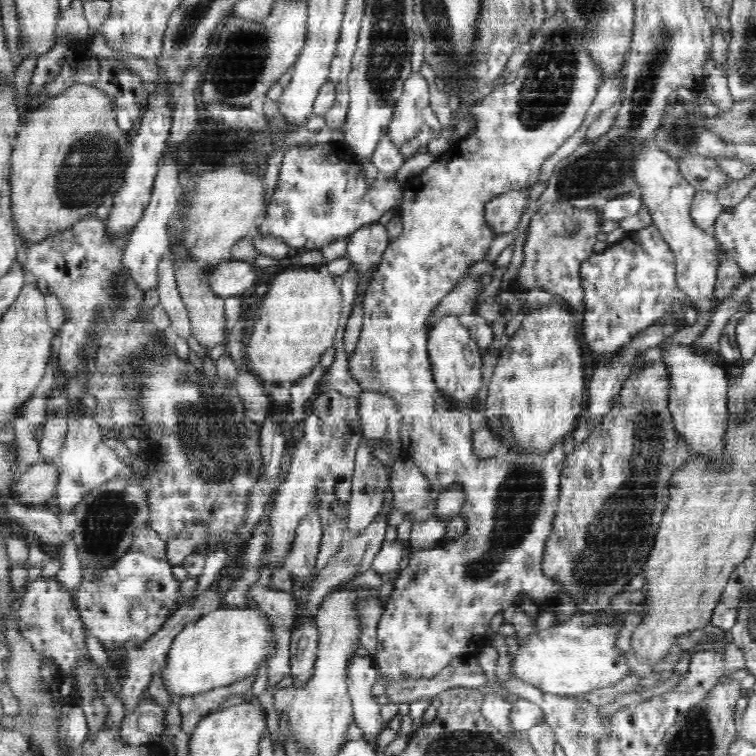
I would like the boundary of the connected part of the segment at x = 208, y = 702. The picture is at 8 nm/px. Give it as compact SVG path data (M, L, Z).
M258 671L251 673L246 679L234 682L232 685L208 690L207 693L181 697L179 704L183 731L187 734L193 734L193 726L197 726L197 723L200 723L200 720L205 718L208 710L218 709L222 702L233 695L242 695L250 691L257 674Z

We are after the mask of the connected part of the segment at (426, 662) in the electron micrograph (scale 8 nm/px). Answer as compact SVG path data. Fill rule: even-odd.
M560 9L555 12L553 17L545 19L543 25L533 33L533 37L529 41L531 44L530 53L518 72L516 72L509 81L505 82L502 87L498 87L490 94L486 95L482 104L475 106L474 113L476 117L478 117L478 124L476 125L474 136L460 139L460 146L458 146L458 148L454 146L454 148L450 148L450 150L447 150L438 158L434 158L431 165L404 185L403 202L400 207L400 218L404 224L403 231L396 241L389 243L388 249L383 254L383 262L378 265L376 272L374 272L367 286L367 291L364 293L363 322L361 324L359 340L358 343L356 343L354 352L351 352L347 356L348 370L351 377L358 381L358 384L363 390L375 390L380 394L387 394L396 399L402 415L402 420L400 422L402 453L410 457L416 463L416 467L420 469L420 473L422 473L424 477L427 477L432 491L444 491L455 482L459 482L463 488L463 492L468 492L468 508L461 508L462 514L464 514L466 520L468 520L468 530L466 530L466 534L451 541L439 543L438 547L411 552L408 566L400 571L397 575L397 579L394 581L393 591L388 597L385 610L377 624L376 638L378 641L378 652L376 652L374 658L376 658L375 664L378 670L378 678L372 690L374 697L387 695L389 688L387 681L433 678L446 668L448 664L451 664L454 658L466 658L479 651L490 641L490 637L486 635L488 628L490 628L490 620L494 618L494 615L499 610L512 605L519 596L528 596L532 603L540 609L545 609L548 608L550 603L555 599L562 587L560 581L556 581L554 578L548 578L548 575L546 575L541 568L548 536L553 532L553 524L560 494L560 481L563 476L564 461L567 457L567 454L564 453L562 442L556 443L550 451L544 454L522 453L515 452L515 450L507 452L503 450L496 457L480 458L476 456L476 454L474 454L474 449L472 449L473 432L470 429L469 415L460 411L458 407L456 407L454 399L452 399L450 395L446 395L444 391L439 390L439 387L435 385L428 354L429 332L433 325L427 328L427 323L430 319L430 314L436 310L436 306L440 304L442 298L467 276L469 269L473 265L487 258L489 247L491 246L490 241L494 241L496 234L489 228L485 220L486 204L489 204L494 196L498 197L506 192L520 191L526 189L528 186L536 184L544 160L550 158L550 156L552 156L552 154L554 154L554 152L580 128L582 122L586 120L586 112L588 112L588 108L590 108L590 105L594 102L594 97L598 94L598 88L600 88L604 82L602 82L602 72L598 71L596 61L594 61L592 55L588 53L588 49L586 49L586 45L584 45L584 41L582 41L580 35L581 34L578 34L576 29L570 26L568 21L564 19L564 15L562 15Z

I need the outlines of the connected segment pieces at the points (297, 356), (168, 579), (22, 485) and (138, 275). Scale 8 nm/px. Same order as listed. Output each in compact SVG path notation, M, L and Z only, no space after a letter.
M324 266L303 267L278 274L270 284L268 292L263 295L259 309L260 318L249 330L248 342L244 348L248 367L262 382L266 380L275 384L291 385L310 374L324 352L332 347L342 318L342 293L340 293L339 279L326 272Z
M132 548L107 567L101 569L83 567L82 582L77 588L75 598L77 598L80 618L88 634L98 638L106 651L124 646L142 646L150 636L160 630L170 612L176 612L178 609L180 581L172 575L172 567L167 561L156 559Z
M38 462L12 482L12 497L24 504L42 505L56 493L60 479L60 463Z
M170 151L163 160L163 165L159 166L159 171L155 176L155 184L151 193L149 206L146 208L141 220L136 224L136 228L129 234L129 240L124 250L123 264L138 283L142 291L154 290L158 286L158 264L164 258L165 251L169 248L169 234L166 224L170 222L175 211L177 194L179 190L178 161L174 153Z

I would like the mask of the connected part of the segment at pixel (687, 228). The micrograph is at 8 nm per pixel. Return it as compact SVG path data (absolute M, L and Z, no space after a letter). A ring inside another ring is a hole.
M654 141L644 142L638 150L638 158L636 158L636 168L634 168L634 179L636 184L641 188L643 193L643 205L649 210L653 225L667 241L672 252L675 254L675 270L677 272L676 279L680 289L690 295L691 305L698 308L699 314L712 312L712 300L714 300L716 274L719 270L719 254L717 253L717 242L712 232L702 231L694 225L691 216L691 207L694 196L697 191L692 187L686 179L681 175L677 160L672 158L668 153L660 151Z

